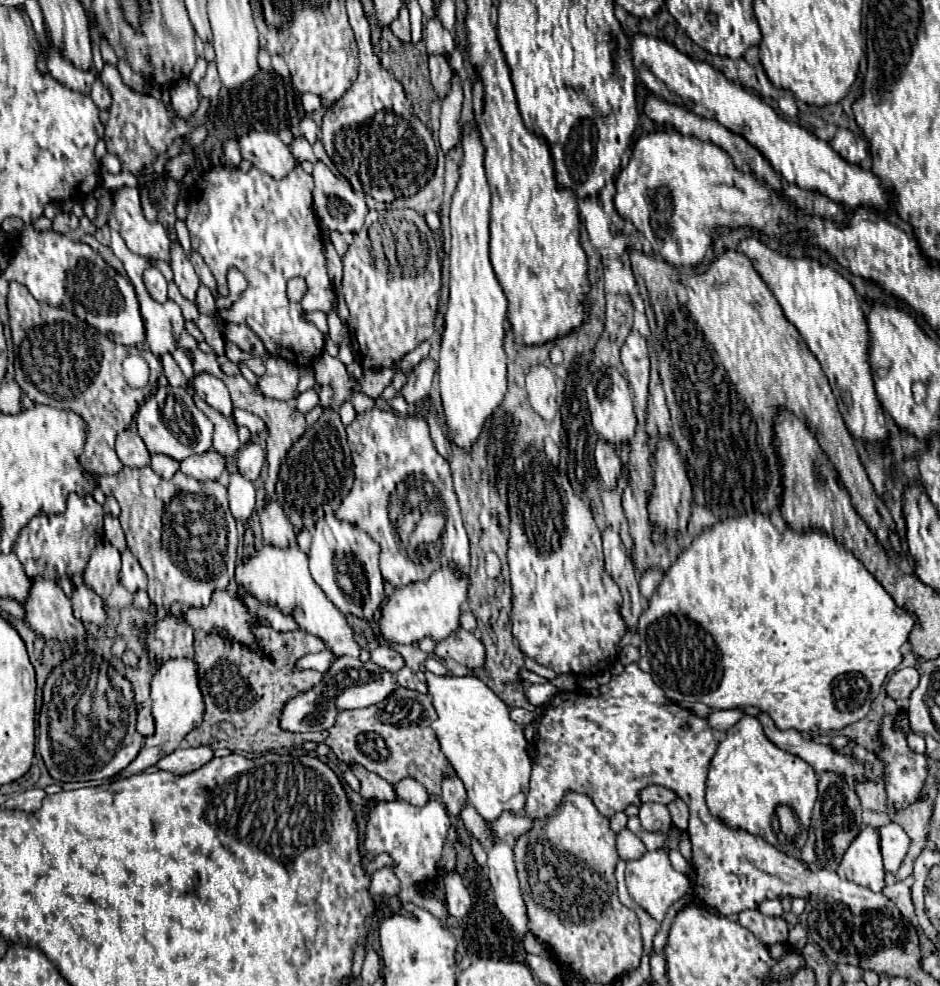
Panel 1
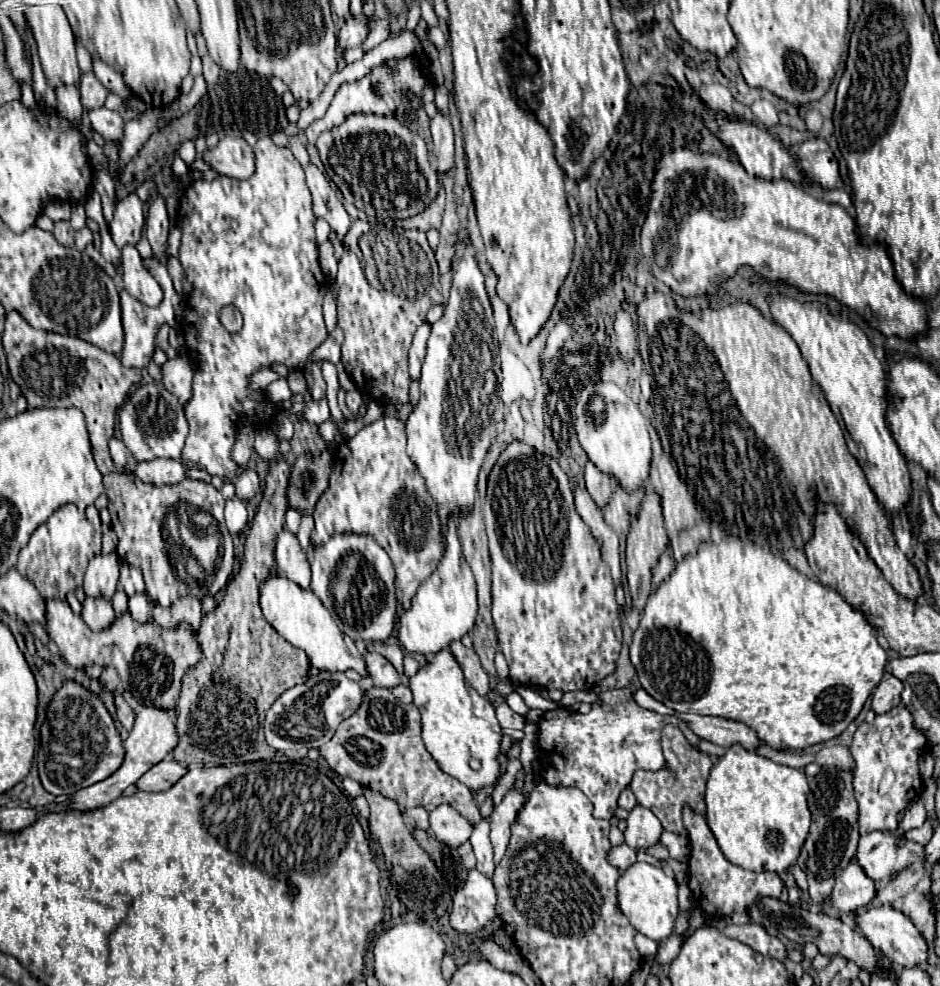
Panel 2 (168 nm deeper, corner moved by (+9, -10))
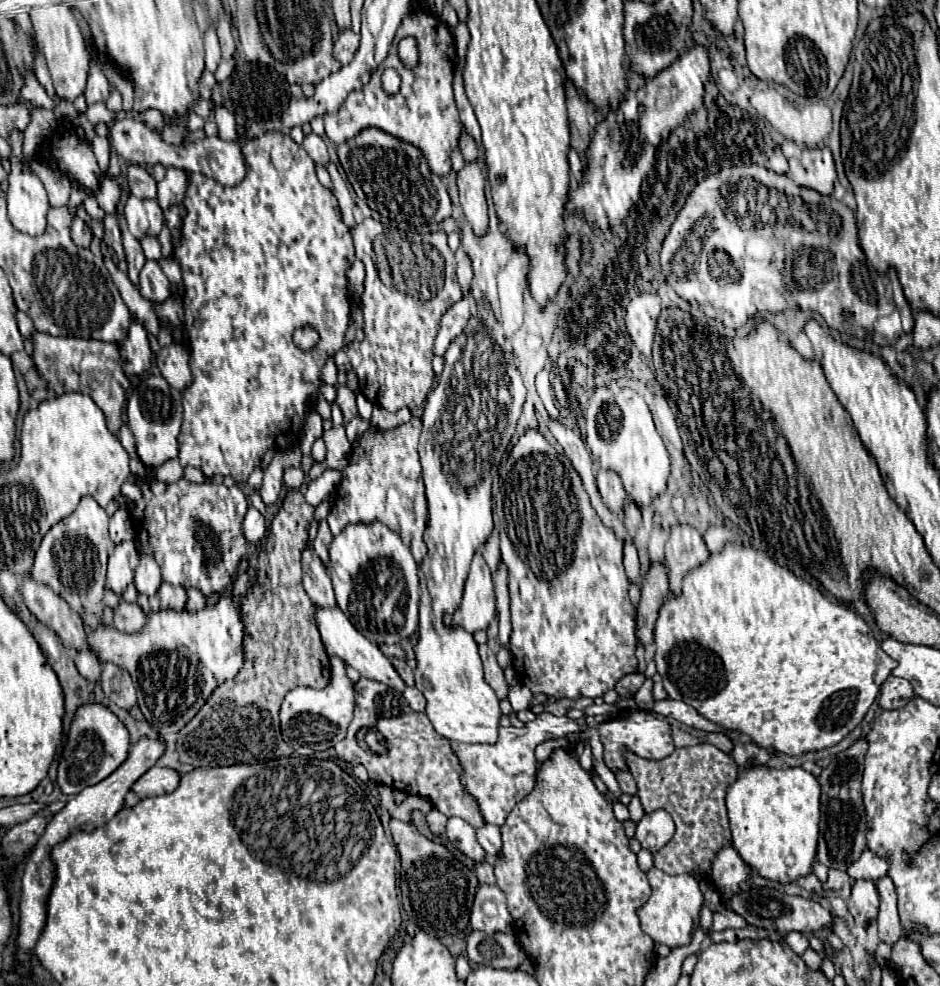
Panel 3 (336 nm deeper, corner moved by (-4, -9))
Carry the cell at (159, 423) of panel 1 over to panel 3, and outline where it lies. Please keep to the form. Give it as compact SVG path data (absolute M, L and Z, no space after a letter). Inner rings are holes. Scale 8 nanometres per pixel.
M149 375L129 391L127 423L135 435L137 455L147 467L159 467L179 455L179 433L183 425L181 391L171 389L161 375Z

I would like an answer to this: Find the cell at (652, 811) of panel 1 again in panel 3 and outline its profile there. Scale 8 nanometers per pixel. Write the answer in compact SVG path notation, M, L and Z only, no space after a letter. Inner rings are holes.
M657 809L653 813L647 813L635 827L635 839L641 843L643 849L655 853L663 845L671 841L675 833L675 823L671 815L663 809Z

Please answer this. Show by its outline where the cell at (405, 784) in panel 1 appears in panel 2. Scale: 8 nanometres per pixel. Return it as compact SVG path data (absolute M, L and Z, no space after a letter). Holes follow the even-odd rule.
M408 808L404 814L406 814L408 820L414 822L416 828L428 830L428 812L424 808Z

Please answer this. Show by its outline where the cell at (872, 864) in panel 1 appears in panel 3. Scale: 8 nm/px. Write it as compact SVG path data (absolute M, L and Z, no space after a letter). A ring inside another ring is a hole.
M867 879L855 881L847 907L849 907L849 913L855 917L855 921L859 923L873 921L879 913L879 891L875 883Z

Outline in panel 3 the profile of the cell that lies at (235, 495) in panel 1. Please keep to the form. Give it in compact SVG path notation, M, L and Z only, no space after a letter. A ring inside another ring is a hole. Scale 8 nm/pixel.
M255 507L247 509L247 515L243 519L243 533L251 543L259 543L265 535L265 517Z

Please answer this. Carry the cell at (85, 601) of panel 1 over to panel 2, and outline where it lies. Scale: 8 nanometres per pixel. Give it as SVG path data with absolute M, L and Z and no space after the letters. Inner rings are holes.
M86 598L82 604L82 620L94 630L104 630L108 628L114 620L114 608L110 602L106 602L104 598Z

